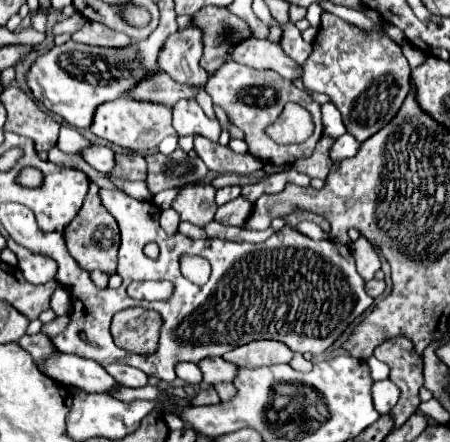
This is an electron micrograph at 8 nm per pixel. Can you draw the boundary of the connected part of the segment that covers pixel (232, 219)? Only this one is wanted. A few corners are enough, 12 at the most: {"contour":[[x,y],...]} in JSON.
{"contour":[[240,196],[218,206],[214,220],[240,226],[252,212],[252,202]]}

